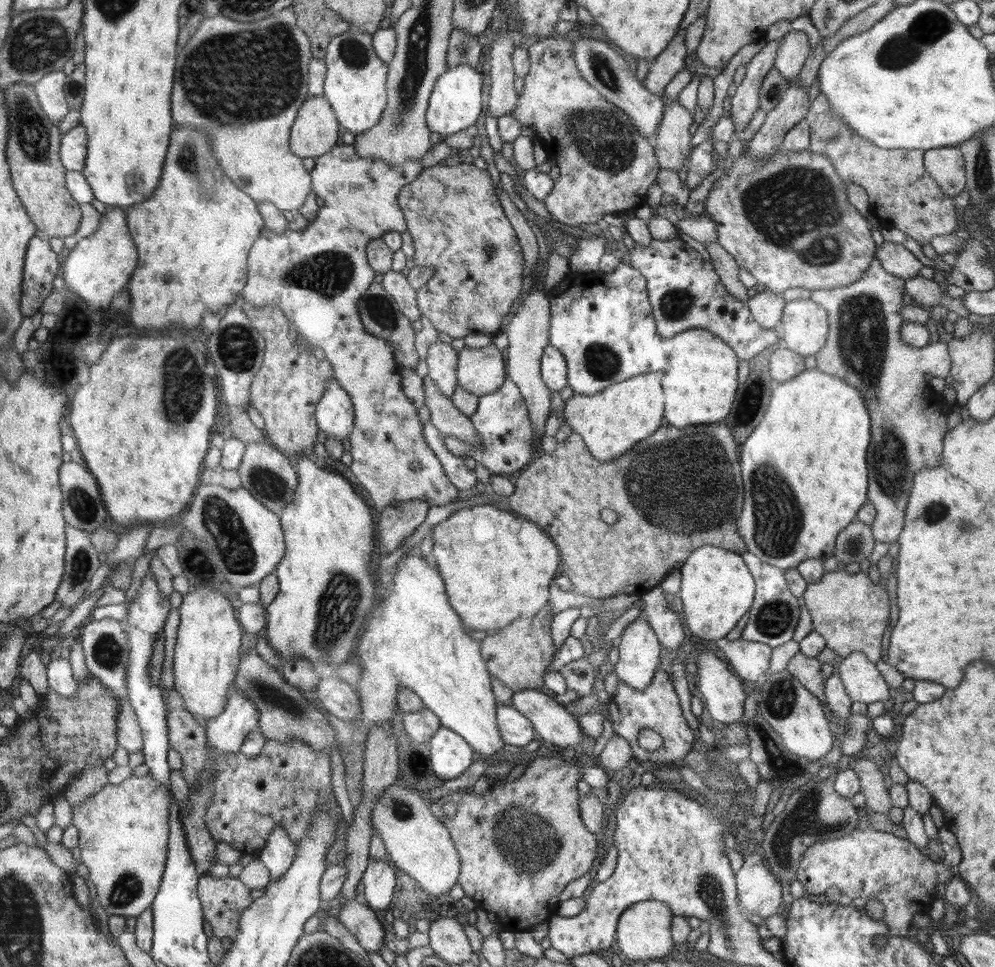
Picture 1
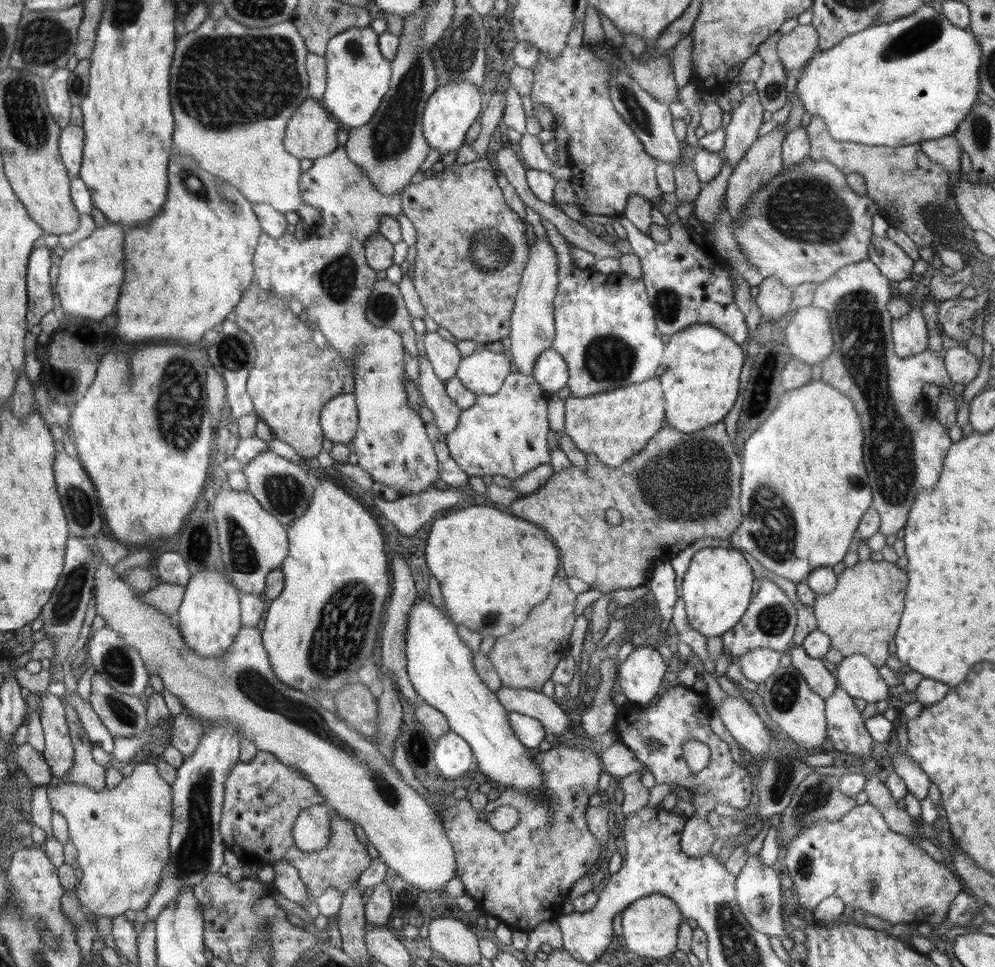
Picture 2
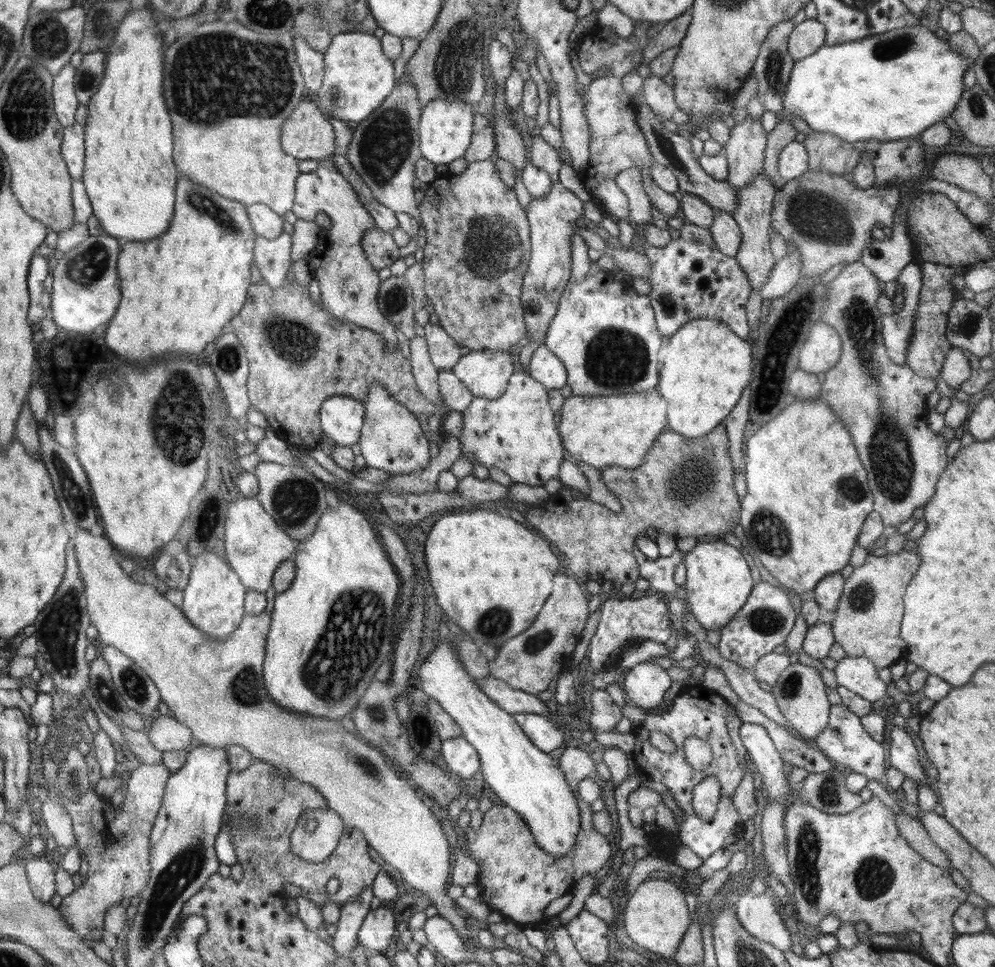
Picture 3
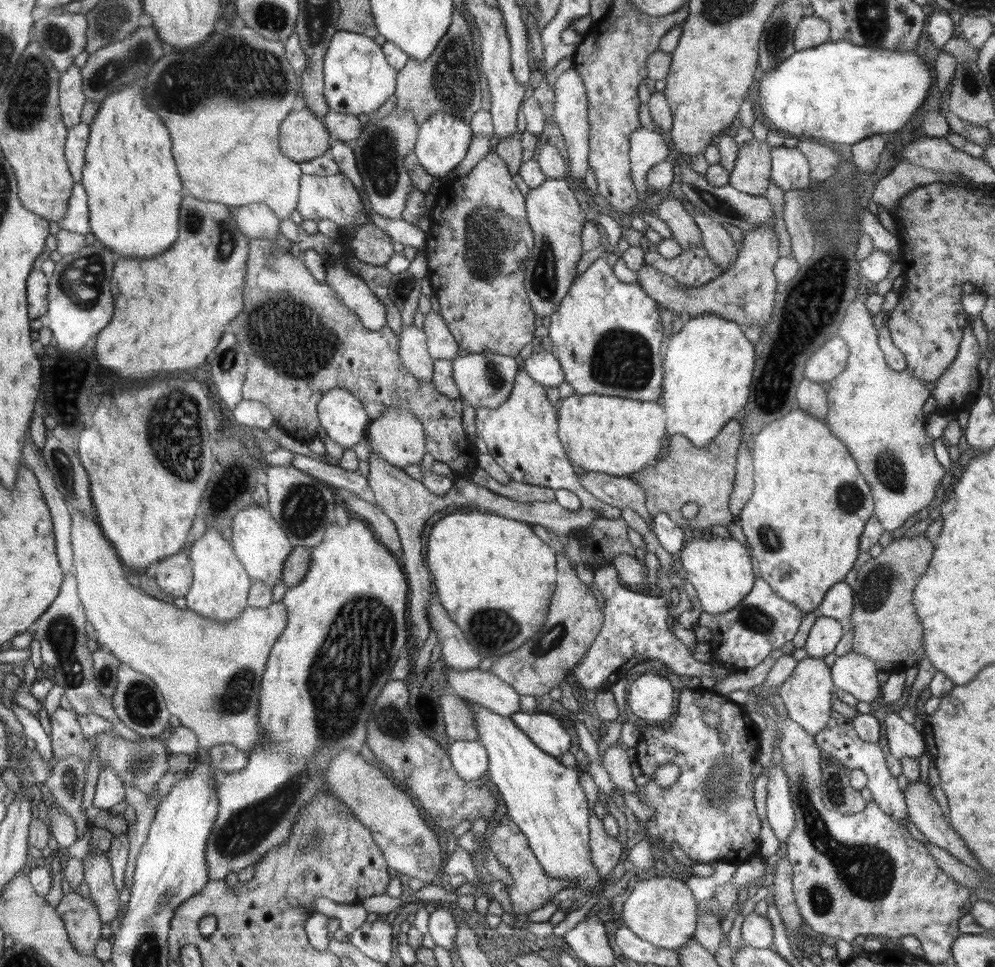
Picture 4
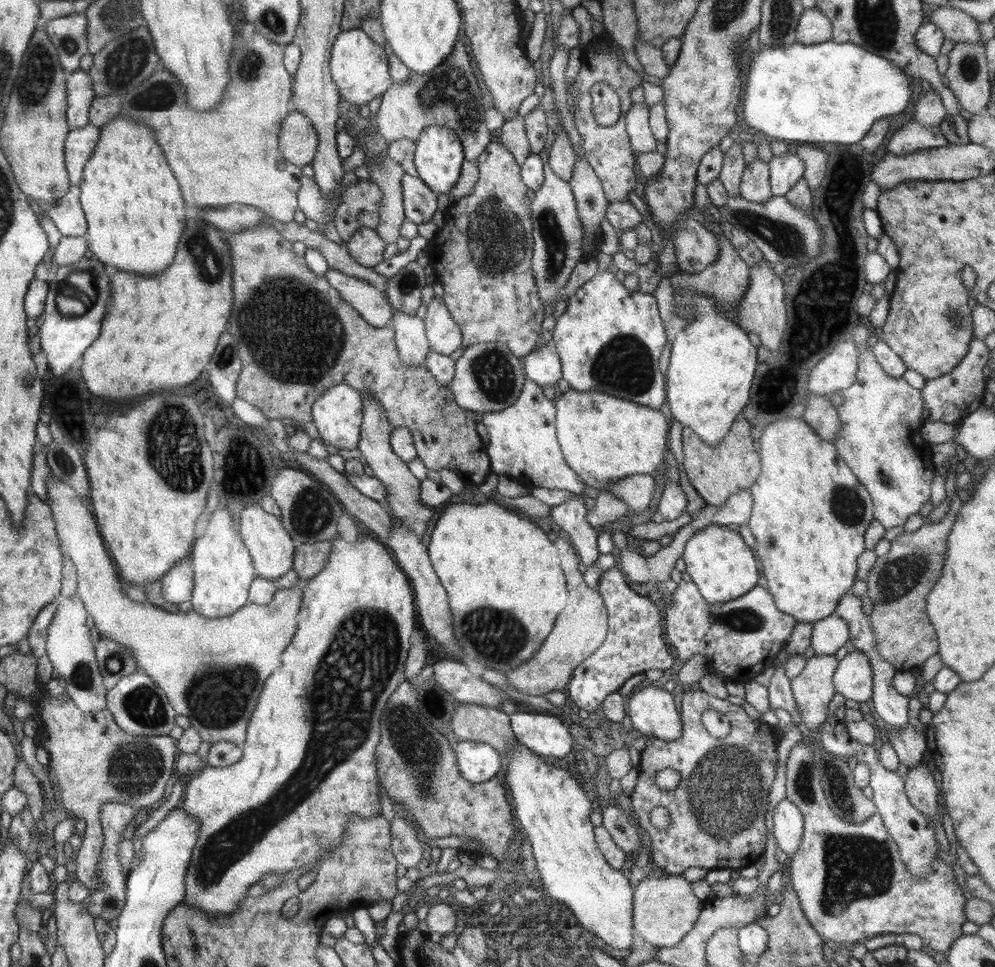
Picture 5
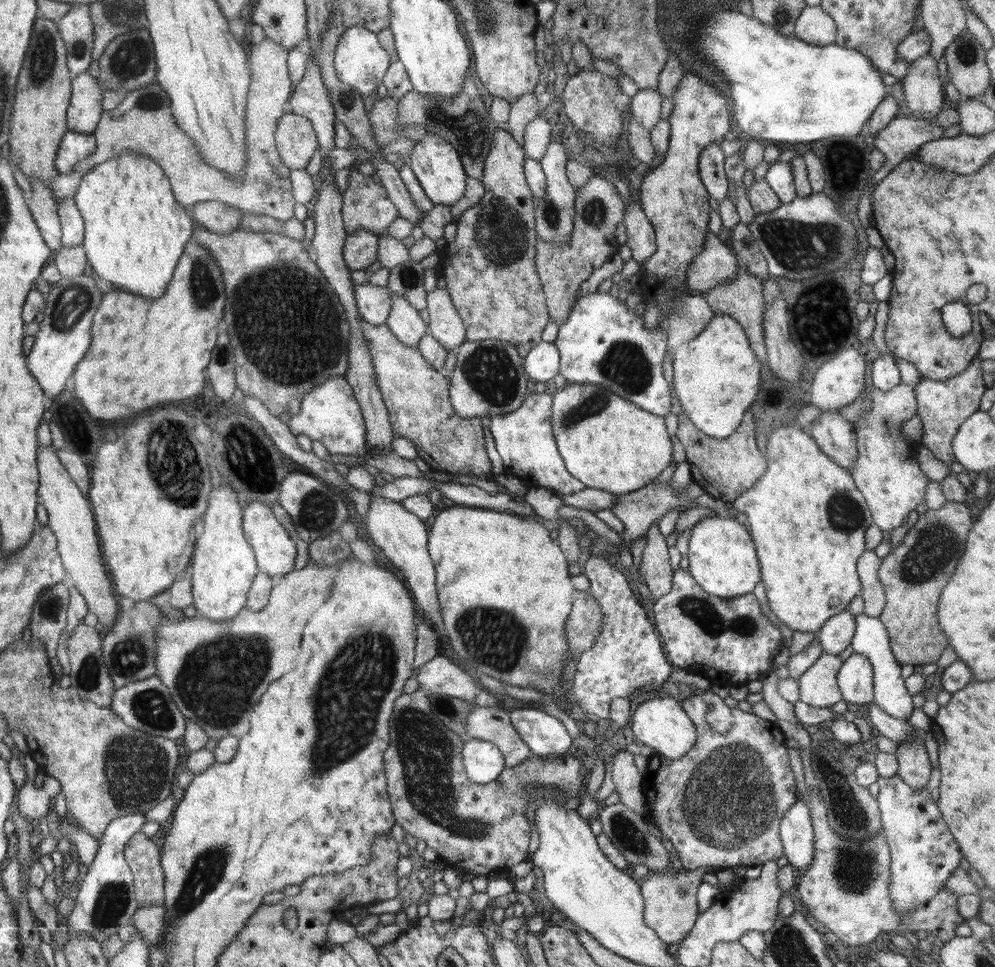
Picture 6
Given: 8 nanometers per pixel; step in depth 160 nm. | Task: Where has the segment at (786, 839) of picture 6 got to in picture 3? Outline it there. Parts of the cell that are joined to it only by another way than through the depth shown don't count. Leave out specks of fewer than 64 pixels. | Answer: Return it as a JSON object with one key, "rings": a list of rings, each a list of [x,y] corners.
{"rings":[[[742,723],[740,736],[748,751],[751,764],[762,774],[762,783],[768,793],[767,803],[780,799],[788,793],[788,780],[782,773],[784,763],[777,752],[770,735],[757,723]]]}

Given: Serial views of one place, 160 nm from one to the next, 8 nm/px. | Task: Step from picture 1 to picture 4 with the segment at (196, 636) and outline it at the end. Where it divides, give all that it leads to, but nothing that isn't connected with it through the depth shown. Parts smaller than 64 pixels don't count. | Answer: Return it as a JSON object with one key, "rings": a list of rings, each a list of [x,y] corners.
{"rings":[[[208,528],[186,551],[192,561],[193,583],[186,593],[187,608],[197,615],[228,622],[237,619],[247,607],[249,588],[252,583],[241,560],[236,556],[230,542],[216,528]]]}

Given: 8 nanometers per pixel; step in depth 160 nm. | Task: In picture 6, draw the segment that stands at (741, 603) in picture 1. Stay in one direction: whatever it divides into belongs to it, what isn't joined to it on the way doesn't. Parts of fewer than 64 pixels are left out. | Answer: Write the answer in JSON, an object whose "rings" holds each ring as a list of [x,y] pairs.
{"rings":[[[708,517],[691,529],[688,544],[689,571],[695,581],[712,596],[732,598],[749,594],[761,580],[759,556],[750,533],[730,517]]]}

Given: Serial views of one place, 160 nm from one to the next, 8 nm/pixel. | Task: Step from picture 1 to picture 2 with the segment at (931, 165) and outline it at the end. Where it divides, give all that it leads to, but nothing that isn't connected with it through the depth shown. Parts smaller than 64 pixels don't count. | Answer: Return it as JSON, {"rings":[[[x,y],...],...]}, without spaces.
{"rings":[[[952,135],[941,136],[935,139],[919,142],[922,152],[937,162],[949,173],[960,172],[960,156],[962,148],[956,137]]]}

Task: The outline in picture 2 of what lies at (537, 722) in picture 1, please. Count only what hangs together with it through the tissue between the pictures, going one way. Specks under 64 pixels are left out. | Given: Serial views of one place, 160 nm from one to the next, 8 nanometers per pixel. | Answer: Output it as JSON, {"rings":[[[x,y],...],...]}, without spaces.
{"rings":[[[502,685],[497,692],[497,697],[507,712],[519,712],[534,717],[547,731],[556,736],[570,729],[568,715],[560,709],[559,702],[541,691],[513,689]]]}

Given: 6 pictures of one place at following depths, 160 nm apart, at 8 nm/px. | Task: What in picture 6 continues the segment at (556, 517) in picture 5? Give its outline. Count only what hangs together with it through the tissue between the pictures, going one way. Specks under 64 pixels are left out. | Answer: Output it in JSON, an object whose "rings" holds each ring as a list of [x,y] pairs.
{"rings":[[[590,555],[584,576],[590,581],[589,593],[602,609],[603,625],[593,645],[578,657],[572,692],[578,706],[590,717],[609,719],[610,703],[614,699],[628,698],[645,684],[664,684],[674,666],[666,657],[646,610],[634,597],[622,571],[611,567],[607,558]]]}

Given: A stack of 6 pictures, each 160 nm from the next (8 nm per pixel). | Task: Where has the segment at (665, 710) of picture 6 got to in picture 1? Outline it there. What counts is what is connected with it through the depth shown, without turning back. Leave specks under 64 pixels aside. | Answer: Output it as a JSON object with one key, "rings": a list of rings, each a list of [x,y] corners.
{"rings":[[[640,615],[621,635],[619,661],[612,666],[619,680],[636,690],[644,690],[660,663],[662,646],[649,622]]]}

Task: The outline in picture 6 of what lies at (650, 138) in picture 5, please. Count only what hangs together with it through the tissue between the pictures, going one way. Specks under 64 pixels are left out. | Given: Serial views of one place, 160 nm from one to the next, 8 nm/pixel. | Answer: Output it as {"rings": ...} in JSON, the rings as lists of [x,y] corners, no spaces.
{"rings":[[[640,89],[631,98],[629,113],[632,119],[636,119],[650,131],[660,120],[660,108],[662,108],[662,96],[656,89]]]}

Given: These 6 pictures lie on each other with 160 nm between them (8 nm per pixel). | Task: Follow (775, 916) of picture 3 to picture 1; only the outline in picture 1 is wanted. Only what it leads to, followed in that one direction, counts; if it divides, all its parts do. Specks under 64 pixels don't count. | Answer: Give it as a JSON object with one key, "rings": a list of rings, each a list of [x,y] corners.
{"rings":[[[762,850],[744,857],[742,867],[735,874],[735,882],[746,916],[754,913],[768,918],[779,913],[777,910],[783,905],[781,884],[764,864]]]}

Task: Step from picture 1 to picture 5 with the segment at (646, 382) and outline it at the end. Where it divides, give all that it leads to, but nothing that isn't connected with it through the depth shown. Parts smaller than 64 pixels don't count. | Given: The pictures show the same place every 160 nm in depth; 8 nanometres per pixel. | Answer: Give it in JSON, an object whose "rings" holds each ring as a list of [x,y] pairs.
{"rings":[[[572,388],[559,393],[554,405],[557,411],[556,434],[564,460],[588,486],[604,491],[609,484],[633,474],[654,475],[660,462],[664,460],[671,423],[665,409],[647,408],[628,400],[615,398],[605,392],[578,392]]]}

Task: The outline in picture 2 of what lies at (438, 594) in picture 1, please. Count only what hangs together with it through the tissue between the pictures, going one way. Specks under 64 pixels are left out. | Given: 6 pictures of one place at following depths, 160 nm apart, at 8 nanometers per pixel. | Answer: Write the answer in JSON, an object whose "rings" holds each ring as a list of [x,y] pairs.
{"rings":[[[417,593],[409,612],[405,638],[407,673],[415,691],[424,702],[430,703],[444,714],[451,730],[459,734],[472,749],[476,766],[480,768],[482,775],[490,779],[494,786],[502,789],[516,787],[518,791],[538,793],[538,789],[542,787],[542,772],[534,764],[526,746],[518,740],[512,730],[508,722],[507,709],[501,705],[497,693],[492,692],[478,676],[477,670],[473,667],[473,651],[462,642],[456,633],[456,624],[447,616],[445,609],[438,609],[433,605],[429,594],[424,597],[425,601],[421,601],[419,596],[421,594]]]}

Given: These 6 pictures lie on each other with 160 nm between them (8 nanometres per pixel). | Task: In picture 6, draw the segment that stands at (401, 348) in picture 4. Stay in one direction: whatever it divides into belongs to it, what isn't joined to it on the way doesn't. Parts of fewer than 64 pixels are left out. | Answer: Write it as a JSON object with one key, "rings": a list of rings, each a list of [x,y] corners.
{"rings":[[[391,292],[390,297],[392,297],[392,308],[386,319],[386,326],[399,342],[410,348],[418,348],[420,340],[429,333],[429,326],[422,321],[419,311],[404,300],[404,296]]]}

